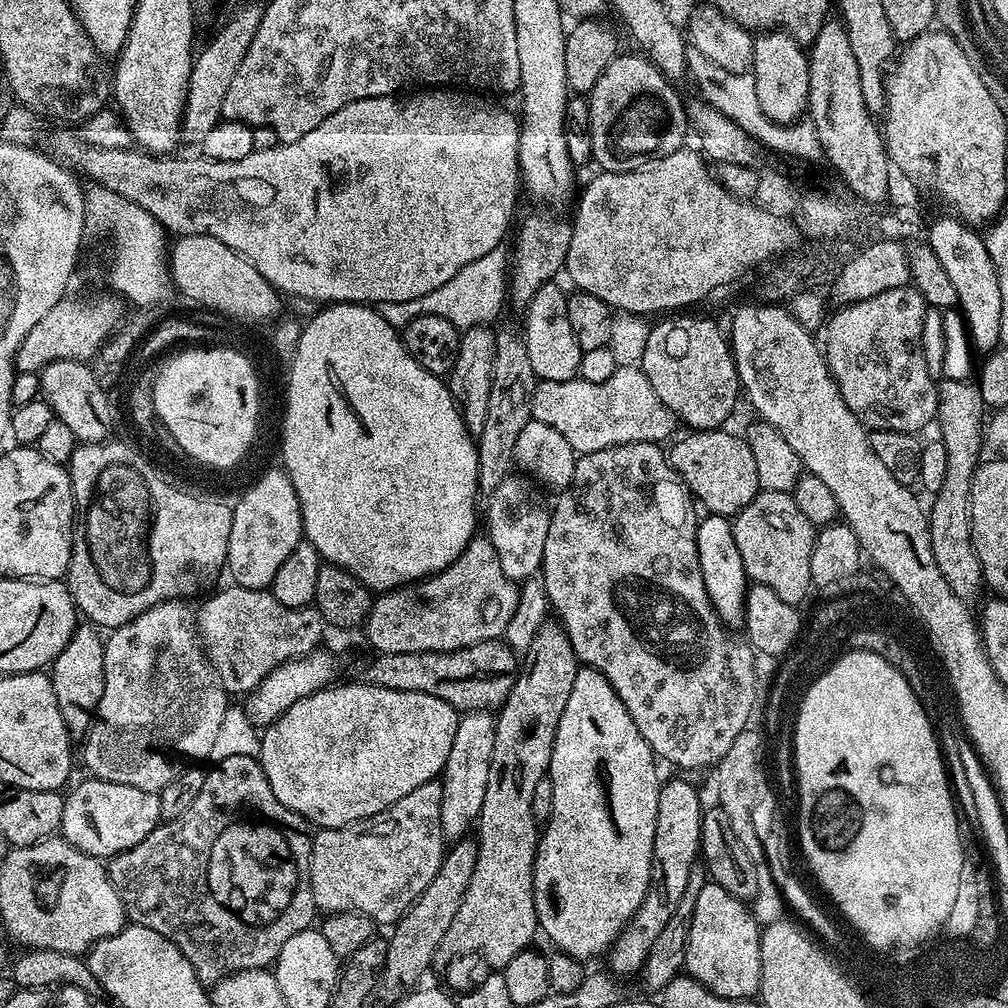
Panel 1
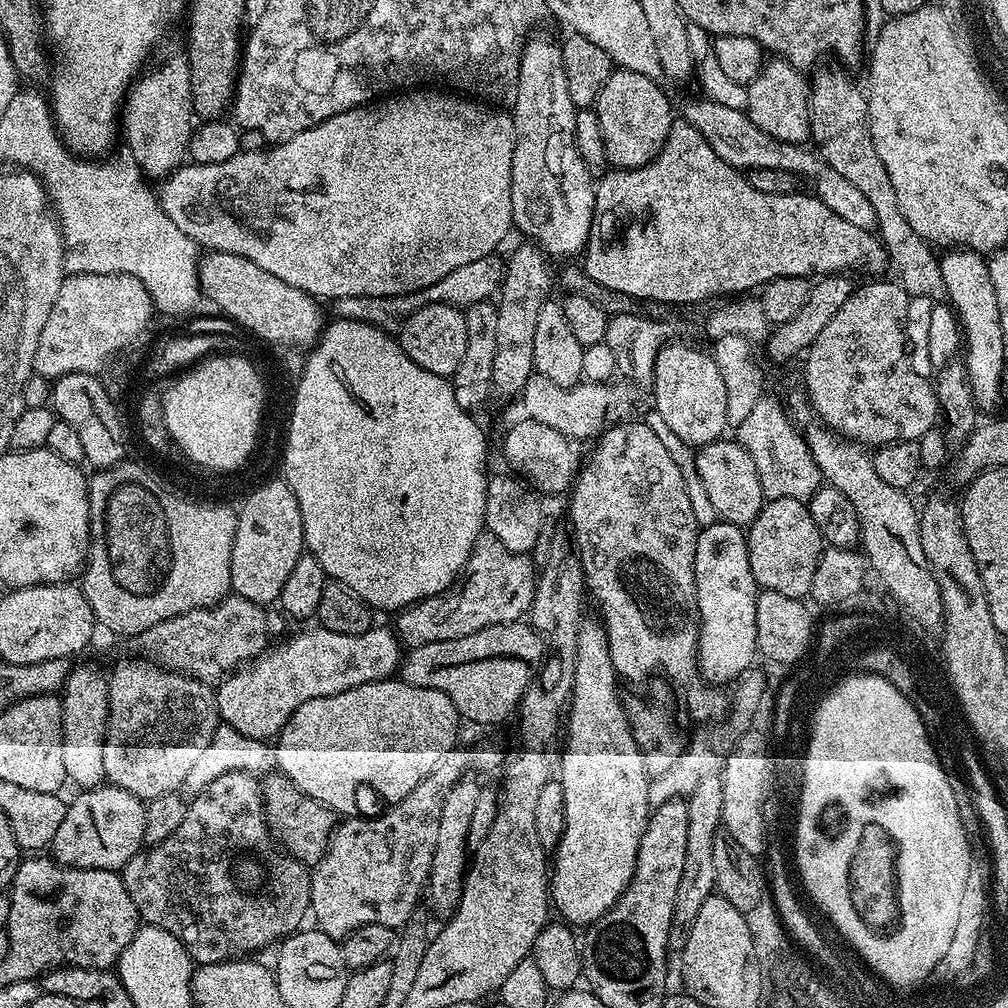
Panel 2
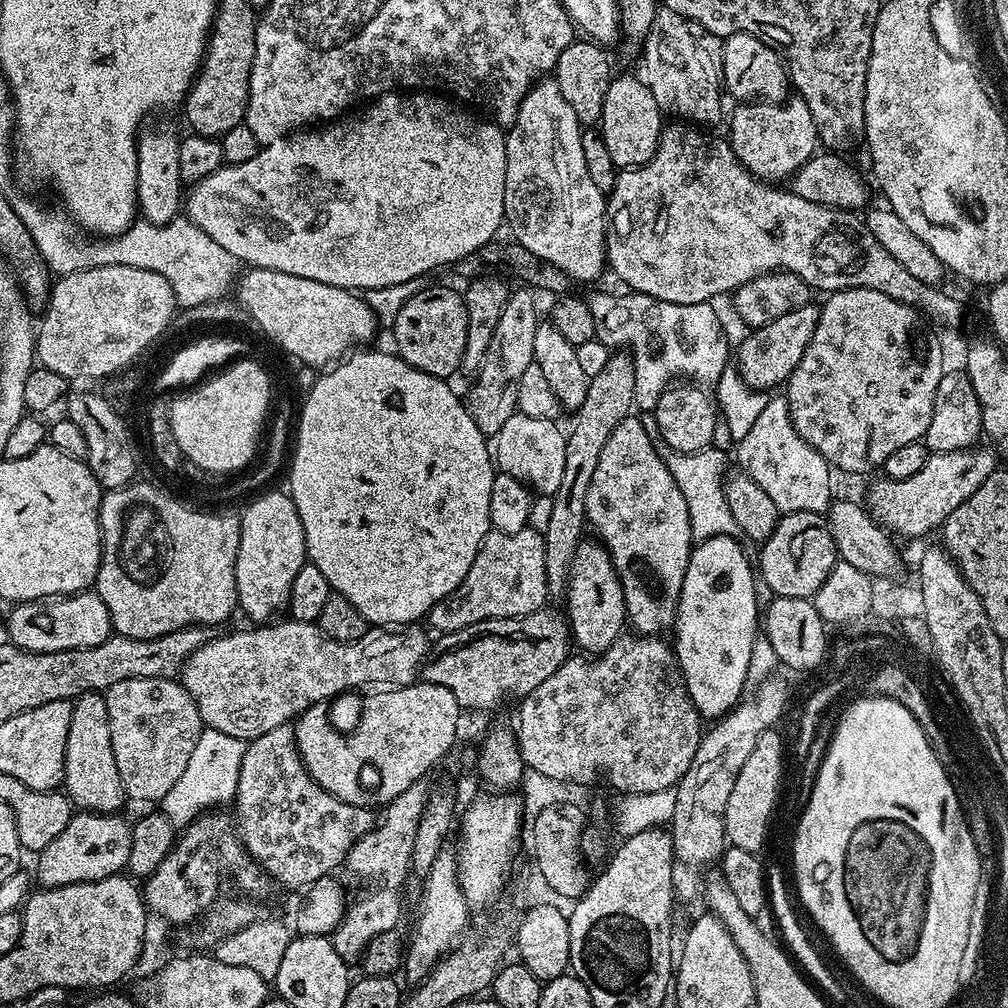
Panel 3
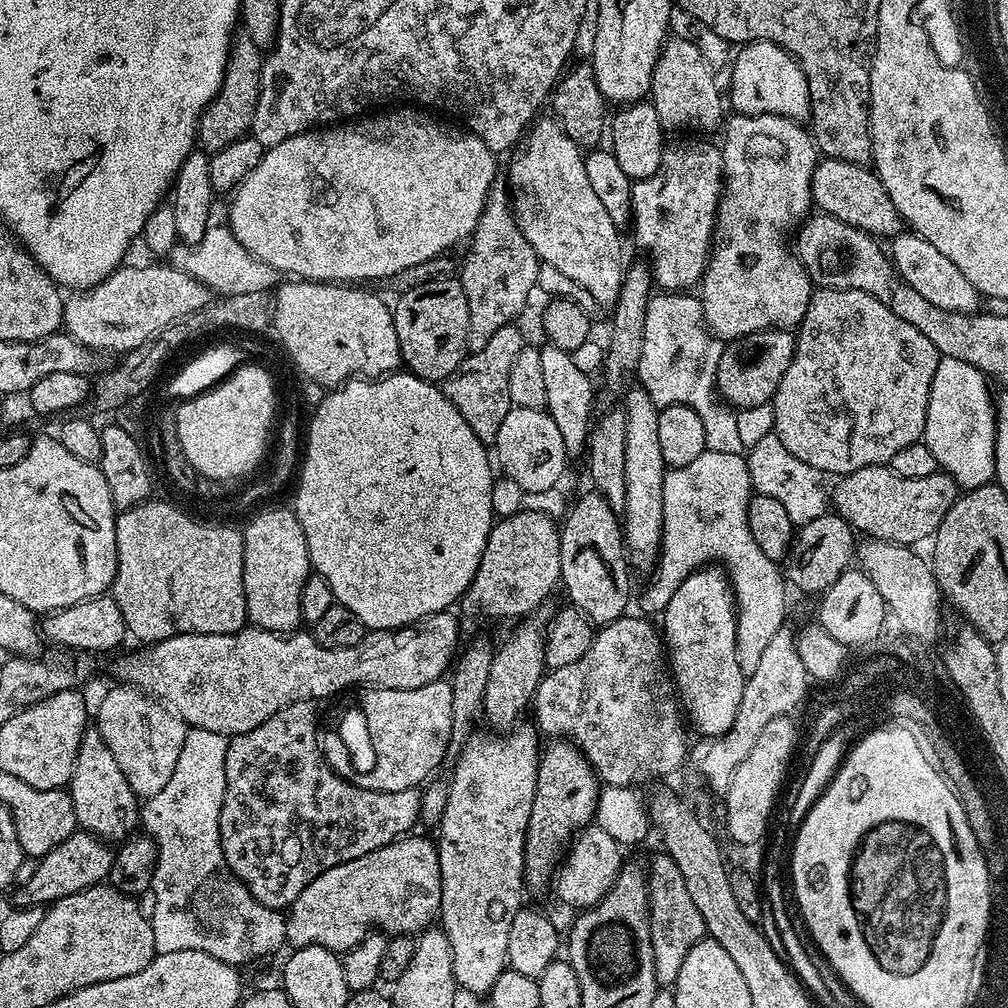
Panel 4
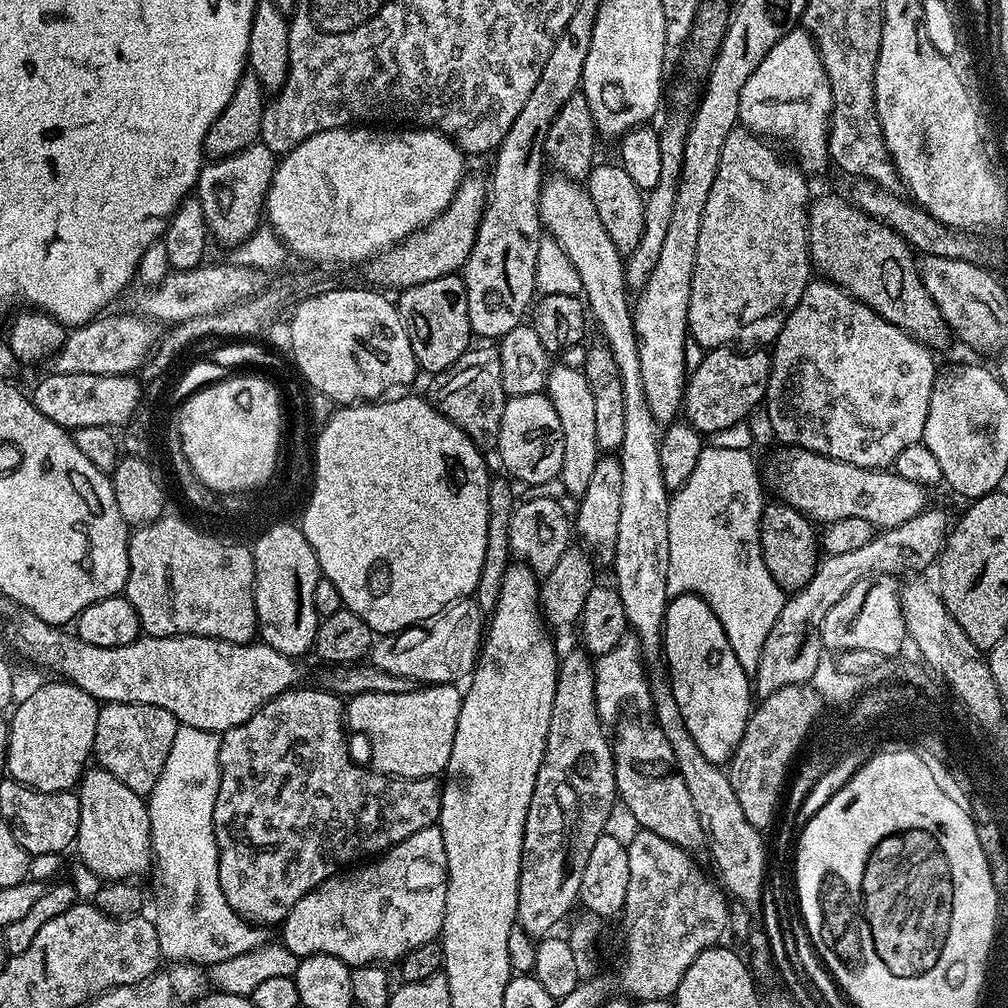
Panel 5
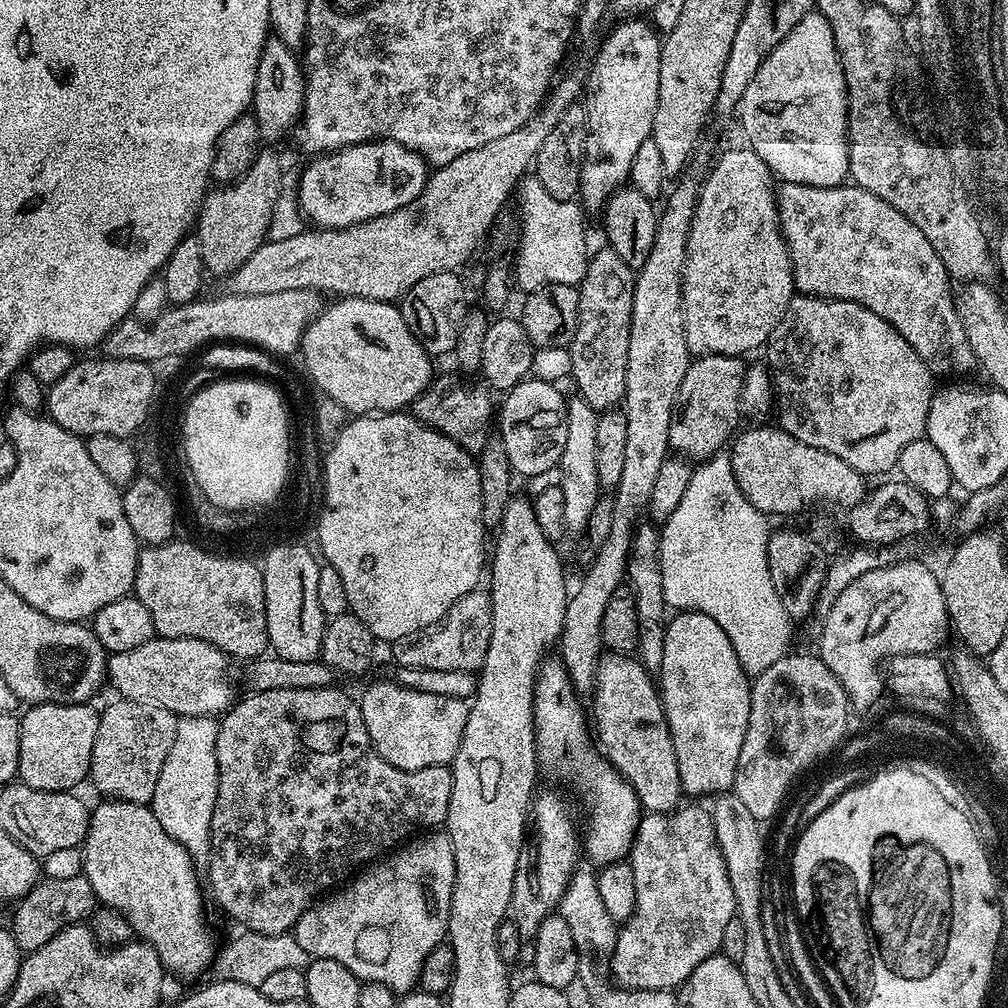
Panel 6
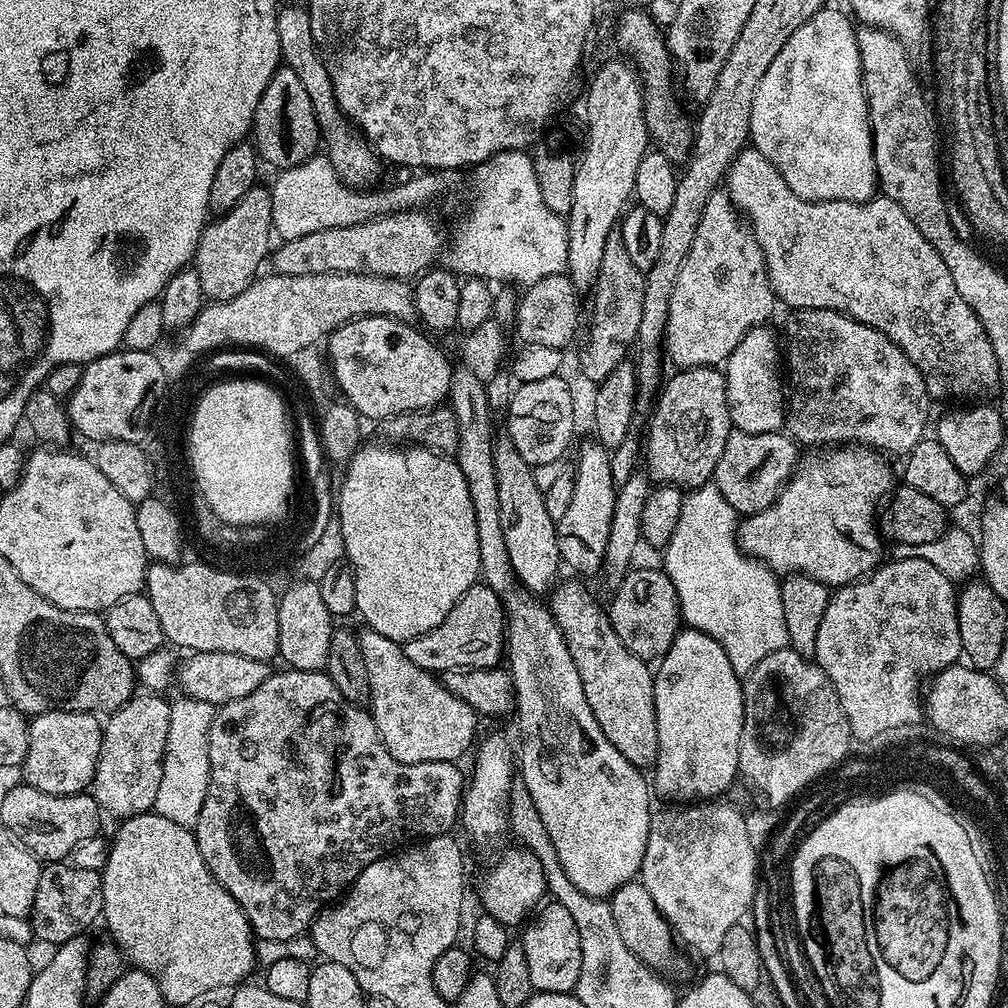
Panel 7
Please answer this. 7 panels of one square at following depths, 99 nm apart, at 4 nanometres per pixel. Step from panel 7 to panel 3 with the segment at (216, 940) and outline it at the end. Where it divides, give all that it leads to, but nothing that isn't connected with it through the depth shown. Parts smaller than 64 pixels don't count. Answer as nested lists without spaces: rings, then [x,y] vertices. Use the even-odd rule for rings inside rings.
[[[84,692],[71,701],[71,706],[70,734],[66,734],[63,791],[77,809],[86,812],[119,813],[120,807],[126,804],[126,797],[122,778],[118,774],[118,762],[114,762],[114,746],[110,742],[110,714],[106,710],[104,696],[98,692]]]

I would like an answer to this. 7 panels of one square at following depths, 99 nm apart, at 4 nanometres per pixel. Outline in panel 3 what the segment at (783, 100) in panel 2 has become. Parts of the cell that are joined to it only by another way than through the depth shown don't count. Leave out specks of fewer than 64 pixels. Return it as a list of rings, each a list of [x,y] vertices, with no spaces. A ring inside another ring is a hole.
[[[792,99],[787,102],[740,102],[732,112],[730,143],[734,154],[747,172],[762,181],[787,181],[811,156],[817,155],[814,118],[810,118],[804,100]]]

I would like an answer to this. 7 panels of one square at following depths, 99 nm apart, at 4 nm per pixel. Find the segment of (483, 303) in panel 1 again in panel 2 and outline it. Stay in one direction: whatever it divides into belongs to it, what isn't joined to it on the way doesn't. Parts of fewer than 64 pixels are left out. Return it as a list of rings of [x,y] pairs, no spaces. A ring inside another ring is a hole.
[[[499,255],[483,256],[477,258],[475,262],[466,262],[466,266],[458,266],[458,270],[454,270],[450,274],[446,274],[446,278],[442,278],[438,282],[434,282],[434,286],[426,286],[417,292],[407,292],[401,296],[347,296],[346,298],[338,298],[331,301],[332,316],[338,320],[357,320],[358,322],[366,322],[375,328],[385,330],[396,330],[403,325],[404,321],[416,313],[422,306],[427,304],[455,304],[457,306],[467,306],[477,304],[483,300],[492,300],[493,297],[501,291],[504,283],[504,265],[503,259],[499,260]]]

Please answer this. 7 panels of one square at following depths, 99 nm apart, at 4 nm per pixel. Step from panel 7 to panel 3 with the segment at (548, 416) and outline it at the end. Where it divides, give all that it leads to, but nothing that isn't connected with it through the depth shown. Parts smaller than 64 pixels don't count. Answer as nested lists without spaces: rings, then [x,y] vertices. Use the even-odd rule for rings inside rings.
[[[516,413],[506,420],[494,438],[494,462],[501,472],[527,484],[535,493],[551,496],[562,482],[567,437],[553,420],[530,418]]]

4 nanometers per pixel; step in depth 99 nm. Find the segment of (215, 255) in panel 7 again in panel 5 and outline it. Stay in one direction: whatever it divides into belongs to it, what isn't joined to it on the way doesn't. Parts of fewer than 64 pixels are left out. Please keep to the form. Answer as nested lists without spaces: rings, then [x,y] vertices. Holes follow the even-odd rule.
[[[259,142],[246,146],[246,150],[233,156],[205,163],[196,179],[195,191],[208,223],[208,231],[215,239],[217,236],[222,243],[237,246],[261,227],[266,212],[264,200],[277,163],[277,153]]]

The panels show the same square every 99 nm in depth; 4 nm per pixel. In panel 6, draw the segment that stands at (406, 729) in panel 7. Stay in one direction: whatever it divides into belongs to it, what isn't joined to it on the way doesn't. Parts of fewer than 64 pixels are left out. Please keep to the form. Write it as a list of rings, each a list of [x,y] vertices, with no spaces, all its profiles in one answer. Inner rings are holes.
[[[388,680],[370,685],[358,700],[374,750],[378,750],[390,766],[411,772],[435,764],[451,765],[462,742],[462,730],[466,730],[469,705],[458,698],[422,694]]]

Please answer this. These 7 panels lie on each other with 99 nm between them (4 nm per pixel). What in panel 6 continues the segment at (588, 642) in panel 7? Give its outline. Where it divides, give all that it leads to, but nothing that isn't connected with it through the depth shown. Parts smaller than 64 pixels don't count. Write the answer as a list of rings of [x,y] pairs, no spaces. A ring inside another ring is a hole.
[[[608,654],[601,659],[596,668],[596,686],[590,693],[590,699],[592,699],[590,716],[594,721],[594,736],[603,755],[625,782],[633,788],[634,794],[640,800],[641,809],[645,813],[674,812],[681,803],[682,791],[678,762],[675,761],[674,744],[664,717],[664,704],[660,701],[657,685],[649,669],[645,668],[639,659],[632,657],[631,660],[630,657],[631,655],[628,654]]]

